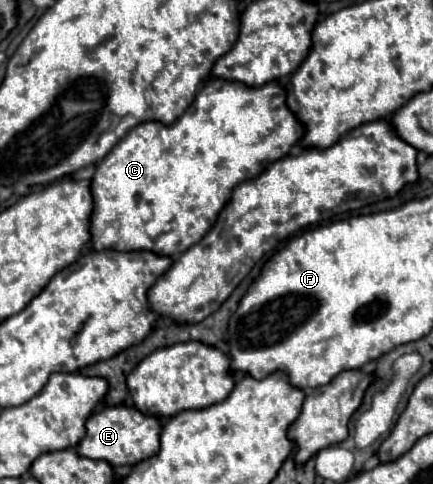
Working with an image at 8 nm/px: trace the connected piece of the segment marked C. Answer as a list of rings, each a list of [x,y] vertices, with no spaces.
[[[210,79],[206,85],[200,87],[194,103],[184,111],[184,115],[180,115],[174,123],[164,125],[160,121],[146,121],[136,125],[122,141],[118,141],[118,145],[98,163],[96,175],[92,179],[92,197],[94,197],[94,211],[92,211],[92,245],[94,249],[118,249],[118,251],[132,251],[132,249],[150,249],[162,255],[170,255],[170,257],[180,257],[190,245],[198,243],[208,231],[210,225],[214,225],[214,221],[218,219],[218,213],[224,209],[226,201],[230,201],[232,191],[236,185],[240,185],[242,181],[248,181],[250,177],[258,177],[258,173],[262,171],[262,165],[266,161],[274,161],[274,157],[284,157],[286,153],[290,153],[290,149],[294,147],[294,143],[298,143],[304,137],[304,125],[298,121],[298,117],[290,111],[288,103],[286,103],[286,89],[278,83],[278,81],[270,81],[266,85],[260,87],[248,87],[240,81],[226,81],[226,79]]]

